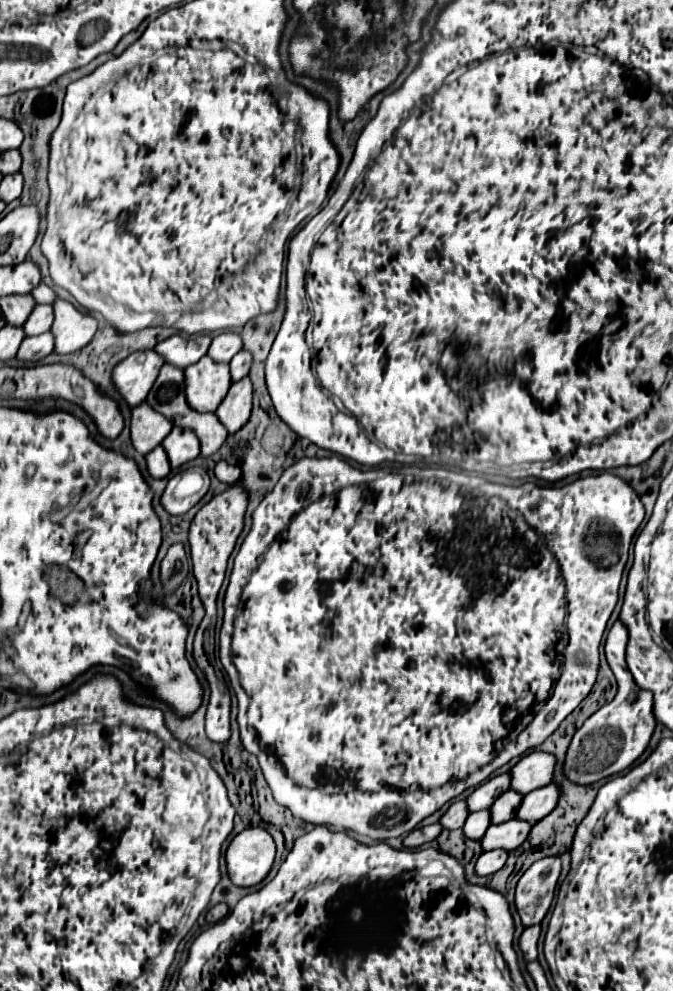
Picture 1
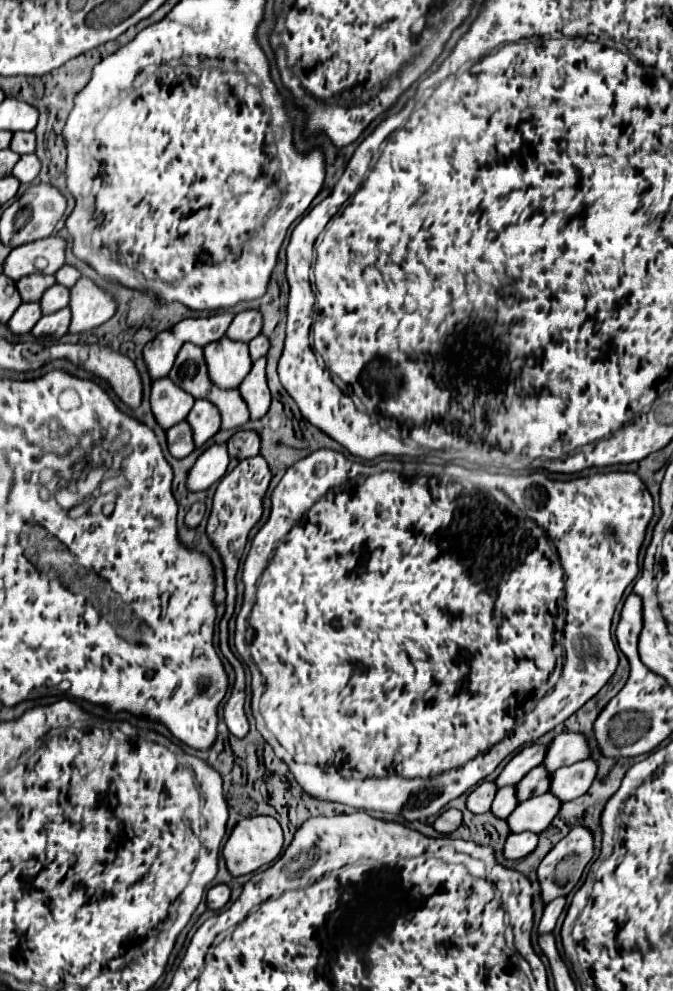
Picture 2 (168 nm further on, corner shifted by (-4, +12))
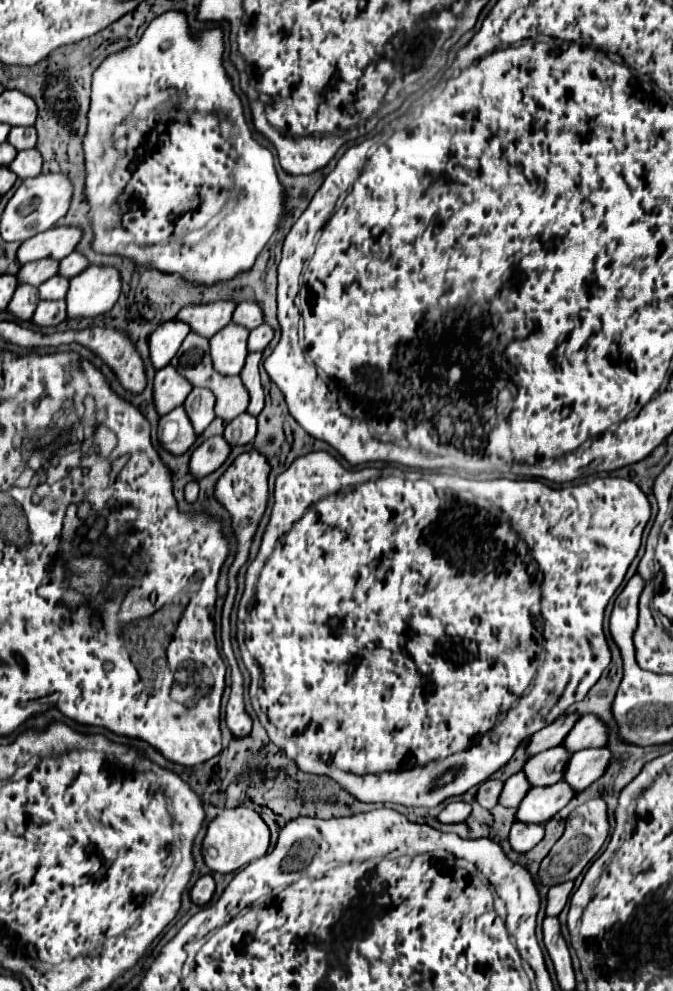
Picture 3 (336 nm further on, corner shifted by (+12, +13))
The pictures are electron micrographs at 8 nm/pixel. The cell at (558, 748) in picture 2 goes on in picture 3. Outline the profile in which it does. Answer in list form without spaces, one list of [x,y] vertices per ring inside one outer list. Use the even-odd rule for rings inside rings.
[[[594,714],[582,716],[576,726],[572,728],[572,734],[564,740],[566,750],[578,752],[584,748],[604,748],[608,744],[608,726]]]

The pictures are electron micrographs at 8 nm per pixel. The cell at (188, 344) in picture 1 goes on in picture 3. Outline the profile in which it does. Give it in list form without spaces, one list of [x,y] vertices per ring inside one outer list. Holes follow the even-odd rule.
[[[216,300],[208,304],[190,304],[184,306],[176,318],[182,322],[188,322],[192,332],[212,338],[218,330],[222,330],[230,320],[236,310],[236,302],[230,300]]]

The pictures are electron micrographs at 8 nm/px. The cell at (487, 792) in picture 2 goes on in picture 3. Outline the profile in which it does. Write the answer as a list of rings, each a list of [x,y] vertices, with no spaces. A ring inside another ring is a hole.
[[[486,780],[480,790],[478,790],[478,804],[482,808],[494,808],[498,804],[498,798],[500,798],[500,792],[504,788],[504,782],[502,780]]]

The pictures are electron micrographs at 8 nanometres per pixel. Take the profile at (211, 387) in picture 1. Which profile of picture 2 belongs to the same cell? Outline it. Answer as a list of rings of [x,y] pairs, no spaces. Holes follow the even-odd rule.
[[[226,337],[204,347],[204,361],[210,381],[220,389],[238,387],[252,367],[252,361],[248,359],[248,345]]]

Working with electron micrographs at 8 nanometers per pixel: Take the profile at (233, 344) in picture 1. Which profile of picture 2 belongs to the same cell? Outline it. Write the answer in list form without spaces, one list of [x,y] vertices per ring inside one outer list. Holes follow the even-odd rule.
[[[252,309],[252,311],[242,311],[242,313],[234,315],[224,337],[228,337],[230,341],[248,343],[258,333],[260,333],[260,313]]]

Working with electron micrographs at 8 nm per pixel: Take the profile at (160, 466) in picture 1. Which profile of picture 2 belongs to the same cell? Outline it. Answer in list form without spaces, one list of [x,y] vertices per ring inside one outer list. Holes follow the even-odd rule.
[[[178,423],[172,429],[166,431],[166,439],[168,439],[168,451],[172,457],[182,459],[186,455],[192,453],[194,443],[192,443],[192,433],[188,431],[188,423]]]

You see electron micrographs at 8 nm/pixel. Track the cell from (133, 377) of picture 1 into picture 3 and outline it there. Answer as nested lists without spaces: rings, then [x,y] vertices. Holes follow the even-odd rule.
[[[180,320],[164,322],[156,330],[156,334],[152,334],[150,356],[152,356],[152,364],[156,370],[170,364],[170,360],[174,358],[174,354],[178,352],[180,344],[184,342],[184,338],[188,334],[190,334],[190,326],[186,322],[180,322]]]

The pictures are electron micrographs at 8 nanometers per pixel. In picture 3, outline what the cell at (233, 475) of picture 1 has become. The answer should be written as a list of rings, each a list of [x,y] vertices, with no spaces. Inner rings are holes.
[[[248,412],[234,418],[224,430],[224,438],[232,446],[244,446],[244,444],[252,442],[254,436],[256,436],[256,416],[248,414]]]

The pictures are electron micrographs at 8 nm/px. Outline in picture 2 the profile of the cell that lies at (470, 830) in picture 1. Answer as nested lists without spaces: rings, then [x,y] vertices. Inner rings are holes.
[[[514,785],[512,787],[502,787],[502,789],[498,789],[490,811],[492,811],[492,815],[496,815],[500,819],[506,819],[514,811],[516,805],[518,805],[518,801],[516,801],[516,787]]]

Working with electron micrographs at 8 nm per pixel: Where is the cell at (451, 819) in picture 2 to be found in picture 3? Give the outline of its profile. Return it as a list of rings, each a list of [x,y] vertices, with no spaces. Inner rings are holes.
[[[450,802],[442,812],[440,812],[440,822],[448,824],[448,822],[462,822],[464,818],[468,818],[472,812],[472,804],[466,802]]]

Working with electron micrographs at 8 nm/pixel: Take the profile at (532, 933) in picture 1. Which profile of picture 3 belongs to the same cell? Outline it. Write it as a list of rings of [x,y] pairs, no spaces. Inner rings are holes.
[[[574,880],[570,882],[562,882],[562,884],[556,884],[550,888],[548,892],[548,908],[546,908],[546,916],[558,916],[562,912],[562,908],[566,906],[568,902],[568,896],[574,888]]]

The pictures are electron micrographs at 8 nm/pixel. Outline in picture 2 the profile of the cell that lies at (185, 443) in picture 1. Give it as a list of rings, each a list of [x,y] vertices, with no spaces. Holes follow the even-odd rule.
[[[198,399],[192,407],[192,411],[186,417],[186,423],[190,425],[192,439],[196,447],[202,447],[210,437],[214,437],[220,429],[220,415],[212,403]]]

